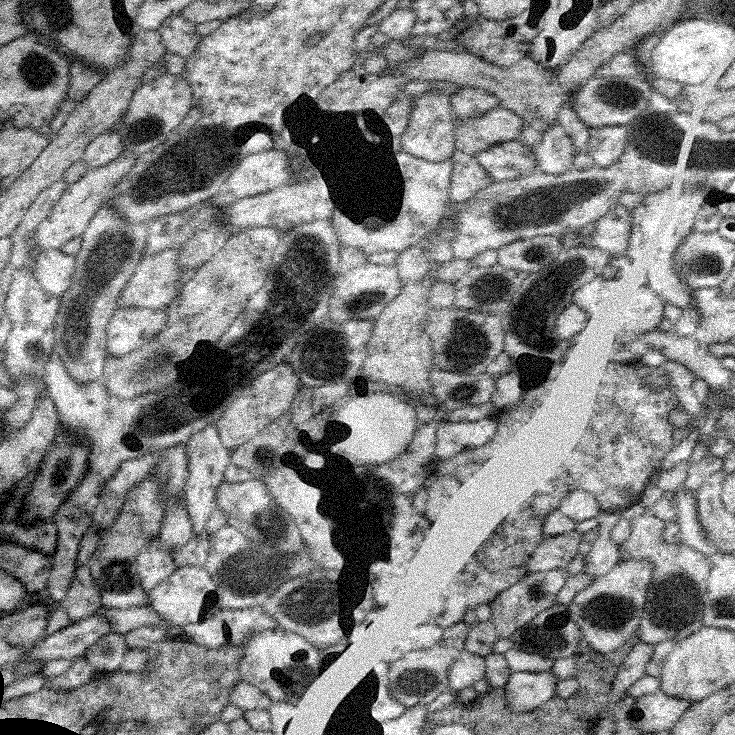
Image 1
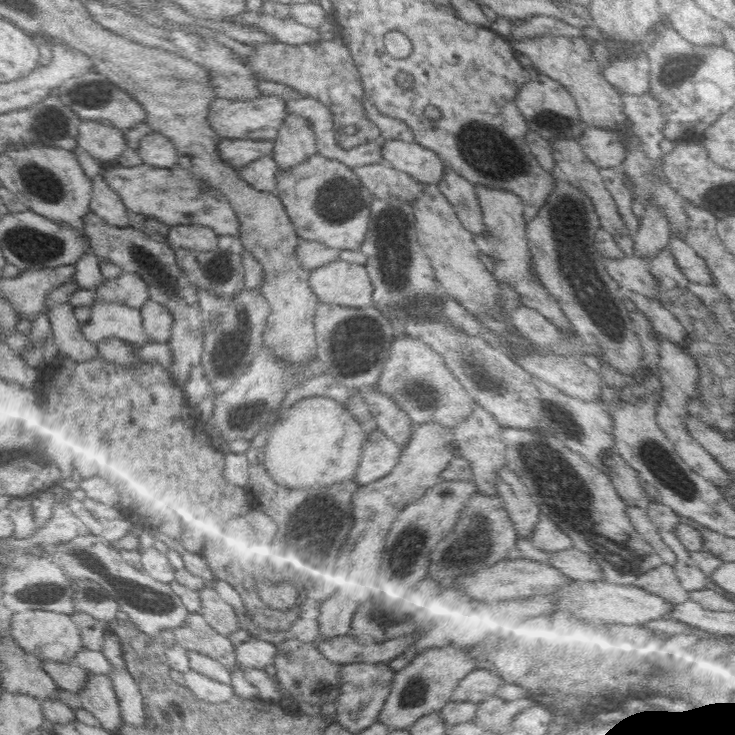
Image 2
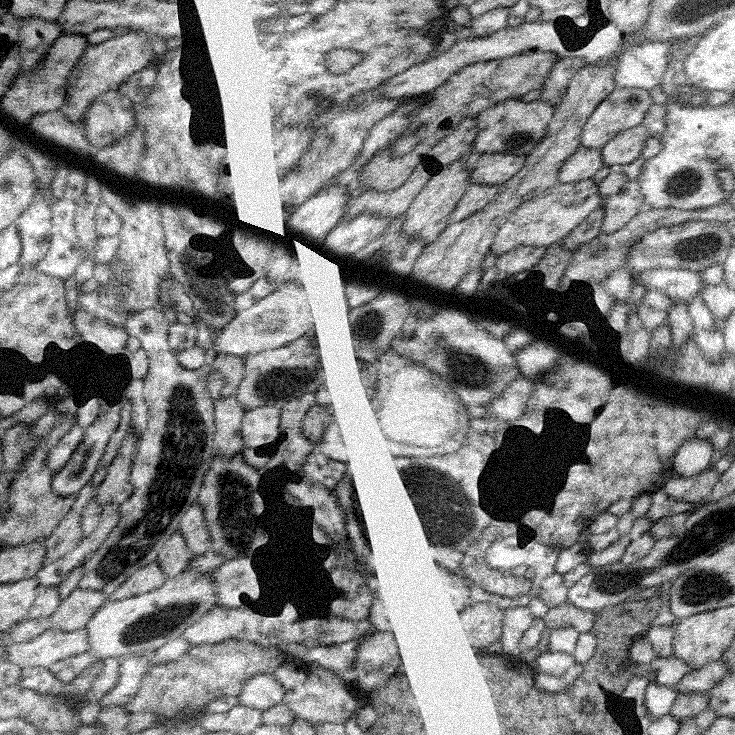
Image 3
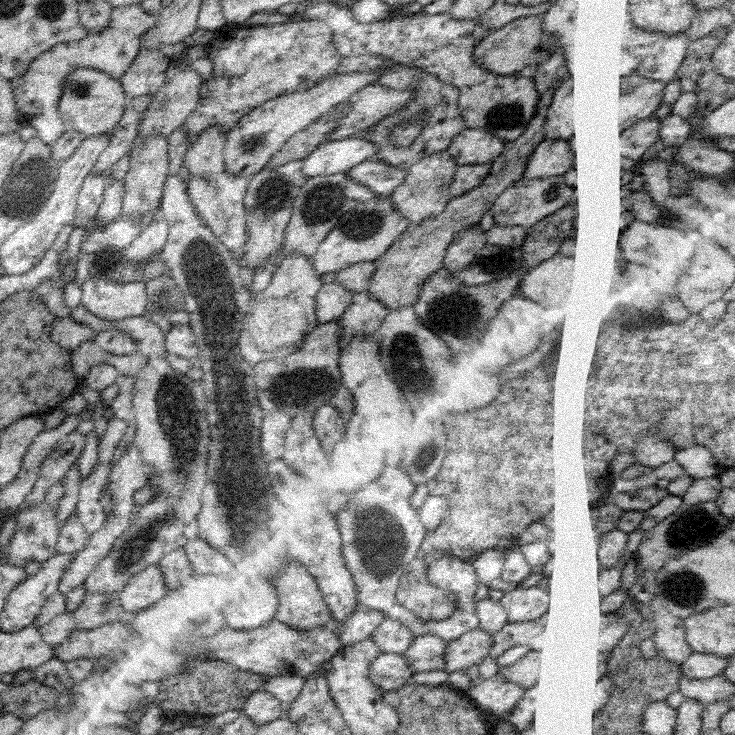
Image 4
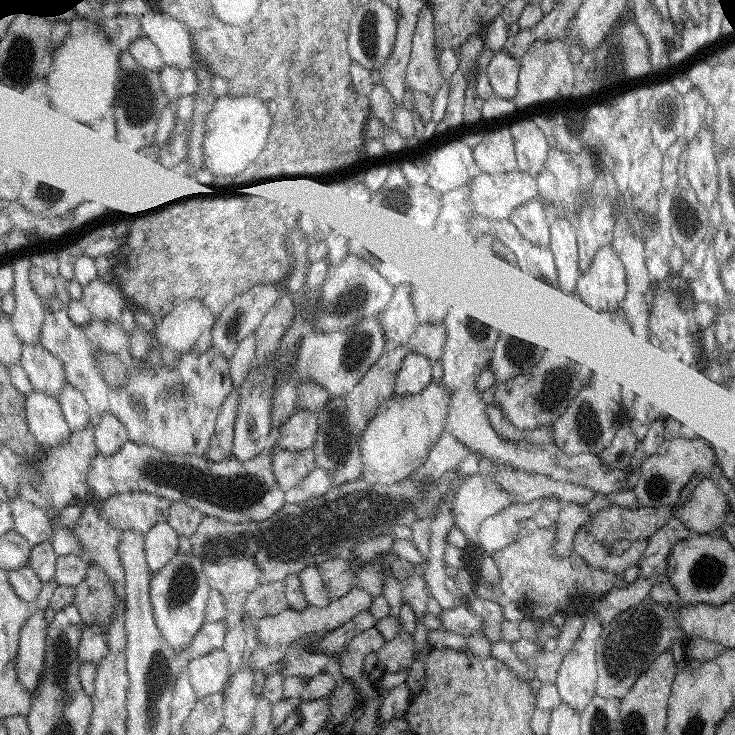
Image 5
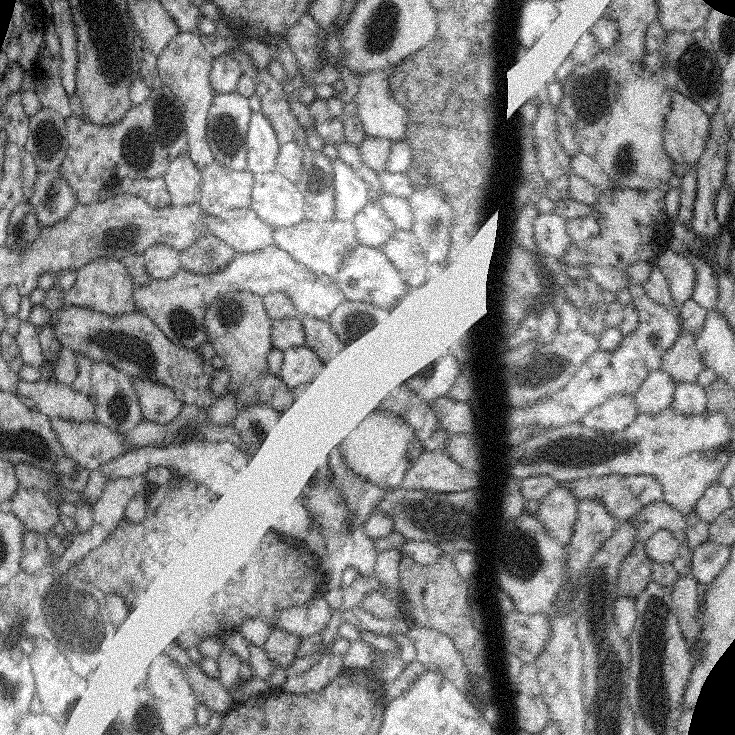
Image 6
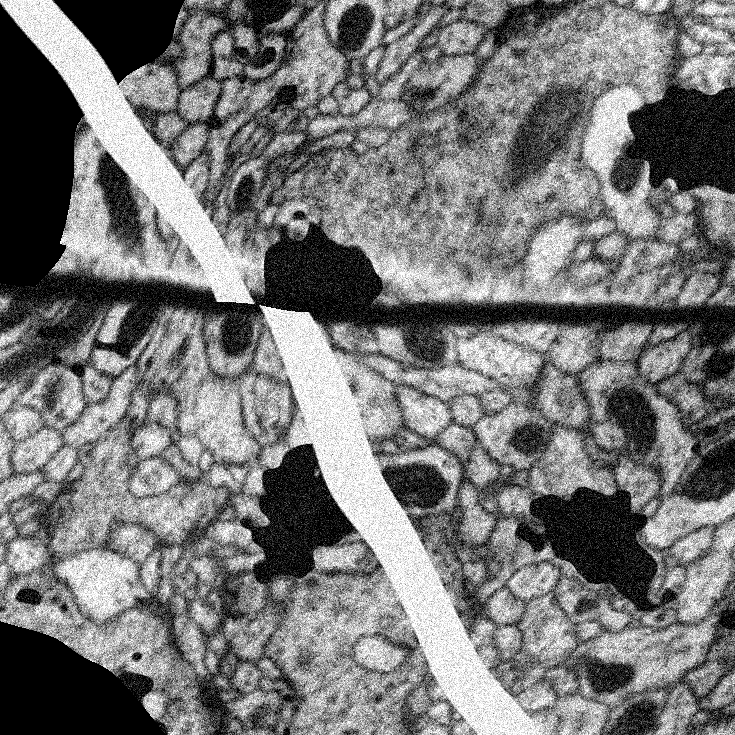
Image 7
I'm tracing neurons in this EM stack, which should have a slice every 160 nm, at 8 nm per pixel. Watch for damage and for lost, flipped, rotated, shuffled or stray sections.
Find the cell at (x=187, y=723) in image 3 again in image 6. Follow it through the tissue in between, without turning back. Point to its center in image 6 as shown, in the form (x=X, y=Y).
(x=684, y=595)

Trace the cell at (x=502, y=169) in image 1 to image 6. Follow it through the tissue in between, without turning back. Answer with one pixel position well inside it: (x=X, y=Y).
(x=182, y=178)

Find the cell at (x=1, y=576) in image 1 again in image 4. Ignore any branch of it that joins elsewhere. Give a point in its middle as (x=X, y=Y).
(x=21, y=607)

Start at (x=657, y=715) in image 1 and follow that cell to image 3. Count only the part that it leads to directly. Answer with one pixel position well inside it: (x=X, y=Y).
(x=704, y=679)

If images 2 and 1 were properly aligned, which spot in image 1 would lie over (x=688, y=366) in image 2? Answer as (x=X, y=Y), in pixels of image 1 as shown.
(x=11, y=351)

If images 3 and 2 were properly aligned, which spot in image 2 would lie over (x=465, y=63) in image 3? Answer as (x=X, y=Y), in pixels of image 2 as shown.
(x=313, y=45)

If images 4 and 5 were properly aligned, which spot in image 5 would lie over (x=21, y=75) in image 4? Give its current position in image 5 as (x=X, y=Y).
(x=728, y=623)

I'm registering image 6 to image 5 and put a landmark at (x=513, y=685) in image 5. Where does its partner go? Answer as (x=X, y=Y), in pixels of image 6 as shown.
(x=261, y=701)

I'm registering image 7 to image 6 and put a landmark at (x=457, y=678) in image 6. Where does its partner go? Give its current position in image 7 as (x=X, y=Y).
(x=104, y=539)

